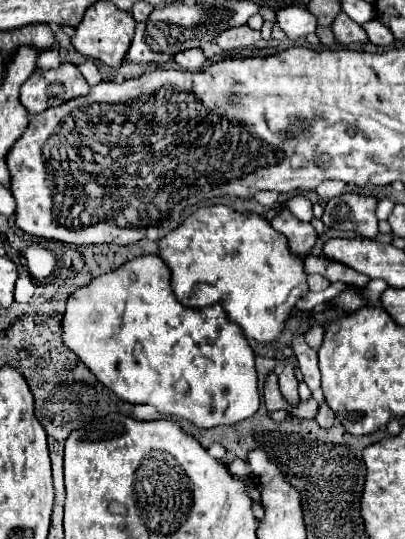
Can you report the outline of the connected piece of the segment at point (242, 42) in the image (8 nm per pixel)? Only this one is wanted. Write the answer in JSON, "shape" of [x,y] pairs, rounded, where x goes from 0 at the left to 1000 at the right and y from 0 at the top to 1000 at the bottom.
{"shape":[[[585,48],[570,56],[556,56],[551,63],[536,67],[536,82],[551,93],[585,93],[600,85],[620,85],[635,82],[644,74],[644,63],[615,48]]]}

